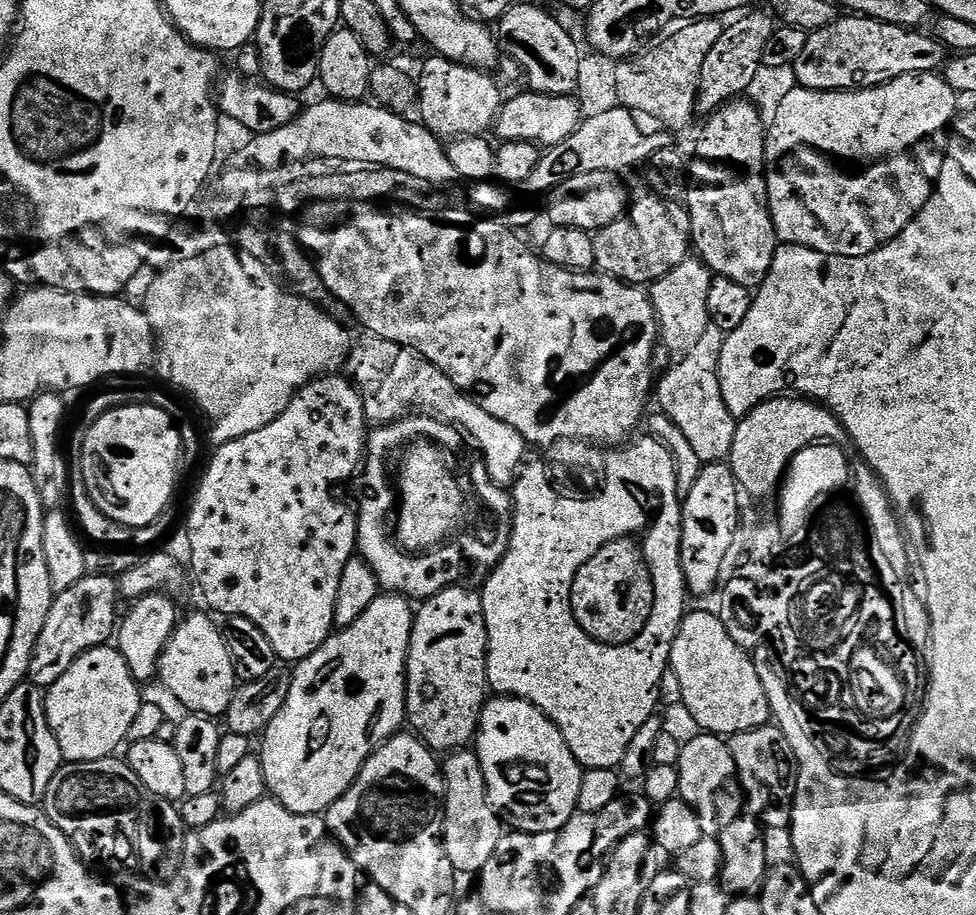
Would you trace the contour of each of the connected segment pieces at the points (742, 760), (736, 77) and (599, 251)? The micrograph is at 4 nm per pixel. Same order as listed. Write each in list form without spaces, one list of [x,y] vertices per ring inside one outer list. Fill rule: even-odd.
[[[765,726],[739,732],[731,737],[730,747],[747,811],[765,828],[789,827],[792,808],[796,806],[796,755],[784,731],[778,726]]]
[[[751,12],[744,14],[749,16],[741,15],[736,18],[741,20],[734,21],[732,25],[729,23],[722,38],[718,38],[718,42],[714,42],[714,47],[710,49],[710,54],[706,54],[706,62],[702,62],[700,88],[696,91],[697,113],[711,114],[721,104],[743,97],[754,79],[754,74],[763,65],[766,42],[770,42],[778,24],[764,12]]]
[[[655,194],[647,195],[637,204],[635,201],[623,216],[610,222],[610,226],[600,229],[592,237],[596,268],[603,275],[637,286],[655,284],[670,274],[674,266],[689,259],[694,248],[687,207],[679,199],[666,200]]]

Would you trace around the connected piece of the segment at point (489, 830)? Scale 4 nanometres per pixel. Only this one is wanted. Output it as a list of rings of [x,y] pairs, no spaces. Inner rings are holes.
[[[457,750],[443,761],[444,773],[444,845],[457,873],[478,874],[490,862],[502,835],[501,817],[488,799],[486,778],[480,760],[472,750]]]

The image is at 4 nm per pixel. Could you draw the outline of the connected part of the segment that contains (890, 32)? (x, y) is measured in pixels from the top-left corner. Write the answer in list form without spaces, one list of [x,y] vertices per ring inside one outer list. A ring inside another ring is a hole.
[[[844,14],[841,15],[833,24],[822,26],[818,30],[808,33],[806,38],[806,46],[802,49],[802,54],[798,54],[798,58],[791,64],[794,74],[796,75],[796,82],[799,87],[809,88],[810,90],[818,90],[819,92],[842,92],[845,90],[852,90],[855,88],[873,88],[879,84],[890,82],[894,78],[902,78],[902,74],[914,74],[915,72],[936,72],[943,69],[946,63],[946,48],[935,35],[923,36],[923,31],[913,30],[911,28],[903,28],[902,26],[894,26],[887,24],[881,20],[871,20],[869,16],[862,16],[859,14]]]

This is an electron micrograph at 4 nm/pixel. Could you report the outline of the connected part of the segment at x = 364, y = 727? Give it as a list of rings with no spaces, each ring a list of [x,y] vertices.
[[[381,594],[377,600],[370,602],[370,606],[366,606],[366,614],[362,614],[362,618],[358,618],[358,622],[333,631],[332,635],[328,637],[328,641],[318,650],[314,650],[314,654],[310,654],[310,658],[301,660],[295,665],[290,682],[290,694],[286,694],[286,702],[282,702],[282,710],[278,710],[278,714],[274,714],[270,726],[262,734],[262,739],[259,741],[259,743],[261,742],[260,749],[258,749],[262,774],[266,778],[266,786],[271,799],[286,806],[286,810],[307,816],[320,816],[327,813],[328,807],[338,798],[342,798],[342,794],[346,794],[346,790],[350,790],[350,786],[358,778],[362,766],[368,761],[368,755],[375,748],[380,747],[384,741],[397,735],[403,729],[400,727],[405,727],[408,714],[408,647],[410,646],[413,619],[413,605],[403,595]]]

